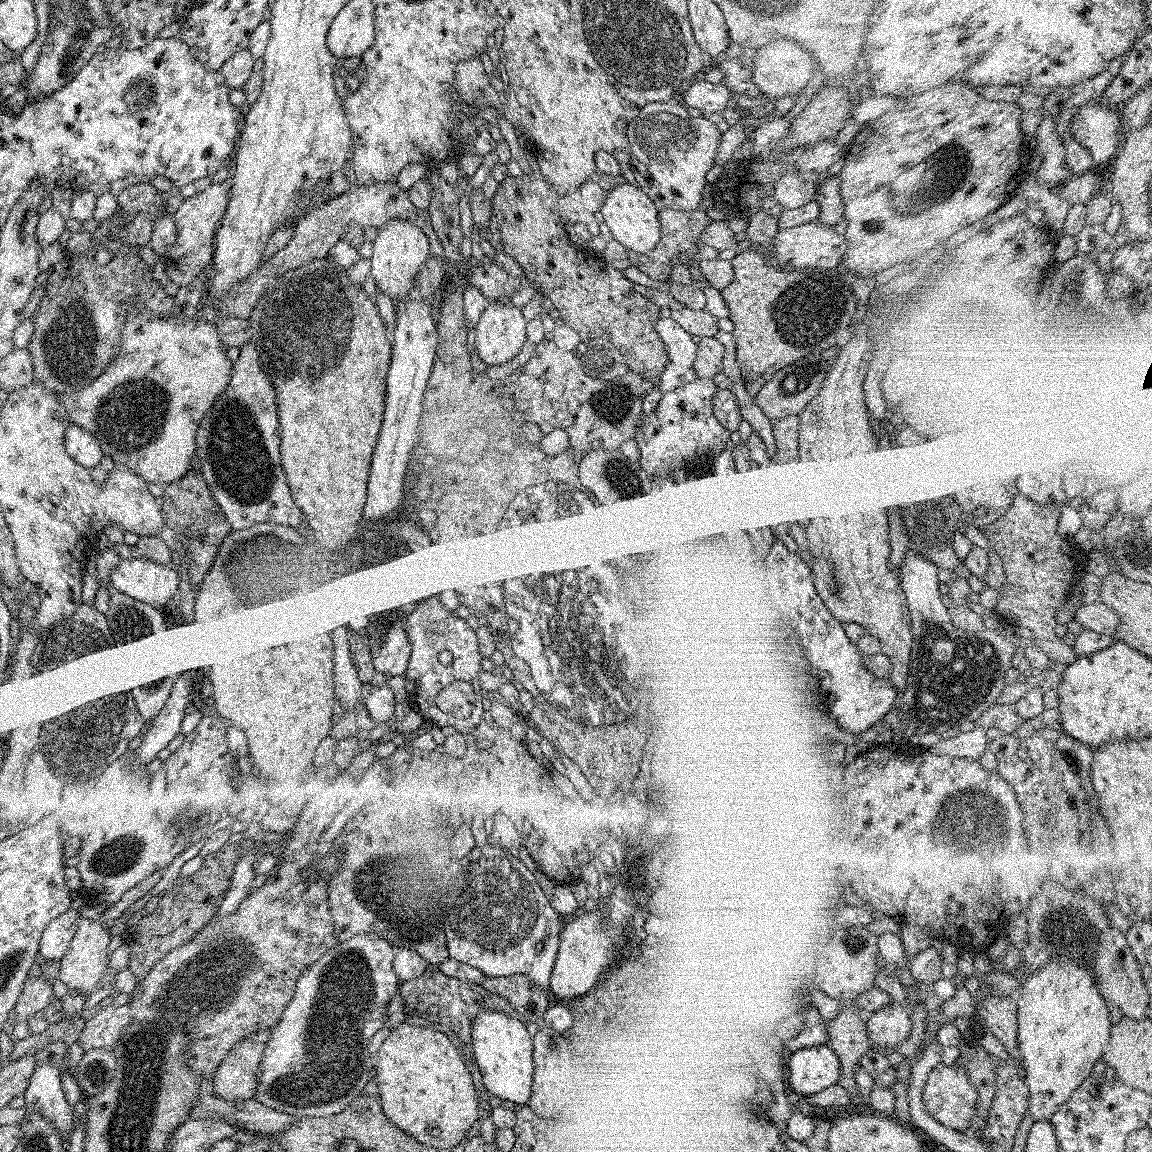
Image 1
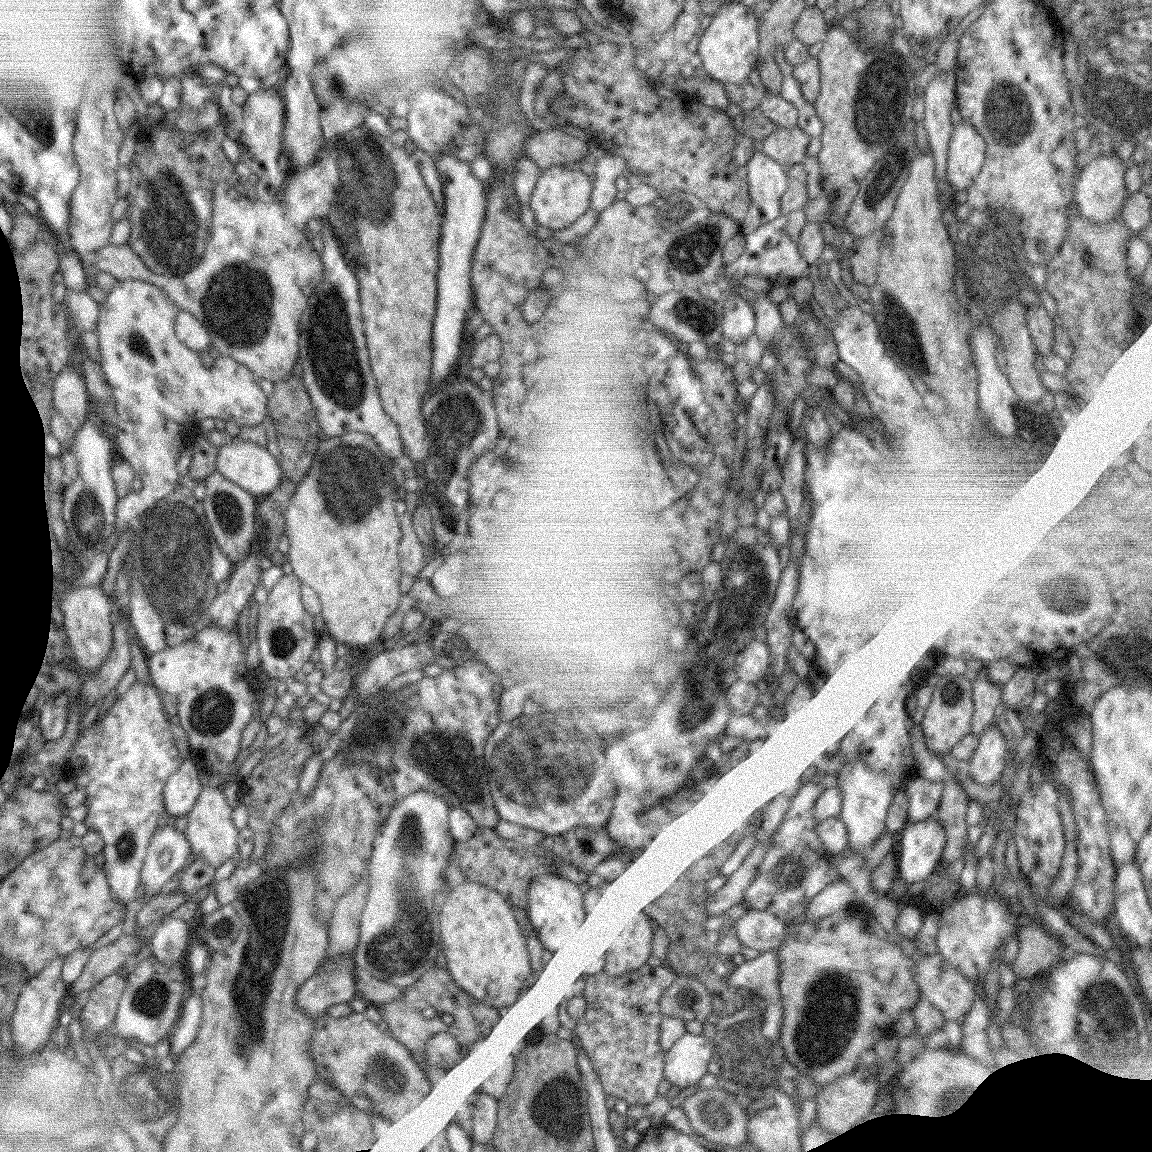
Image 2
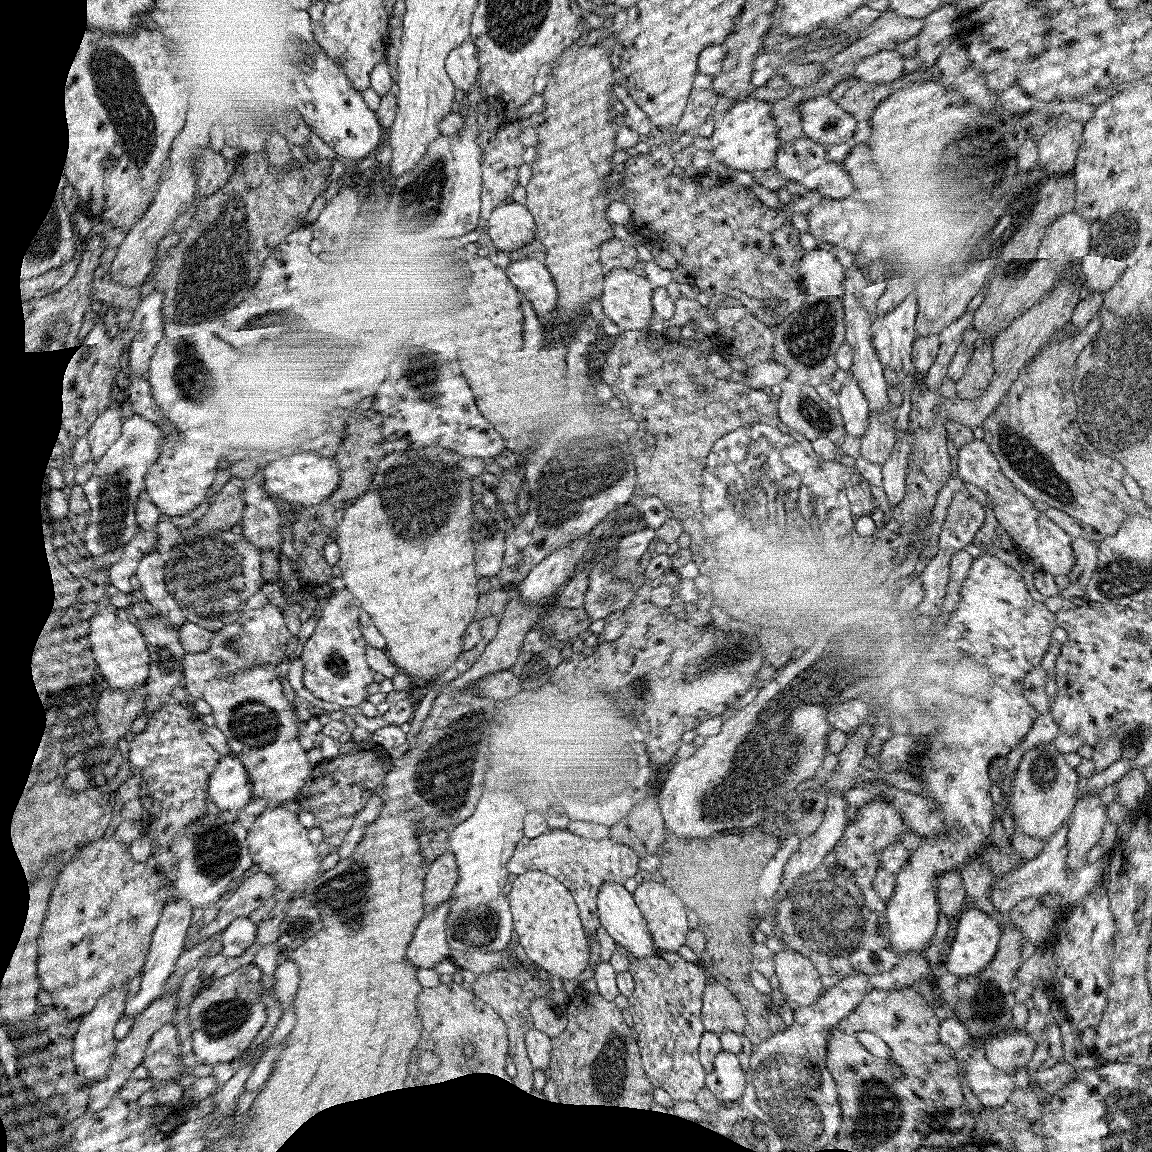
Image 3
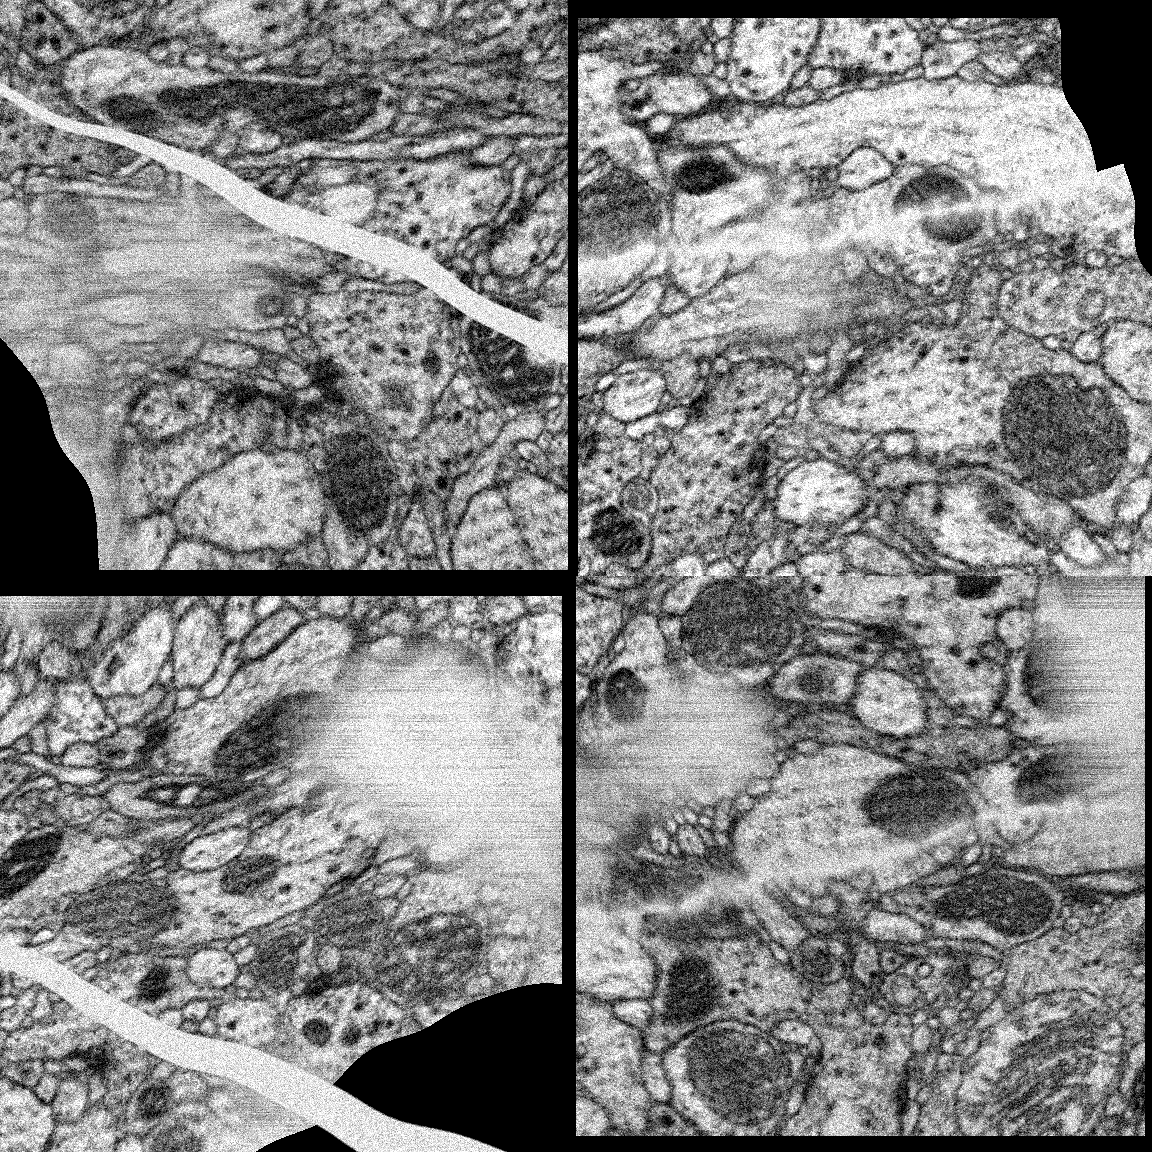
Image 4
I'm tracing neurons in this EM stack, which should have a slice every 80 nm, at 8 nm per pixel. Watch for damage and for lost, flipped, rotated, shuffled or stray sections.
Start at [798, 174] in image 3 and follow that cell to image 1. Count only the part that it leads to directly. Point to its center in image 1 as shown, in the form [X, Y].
[691, 297]

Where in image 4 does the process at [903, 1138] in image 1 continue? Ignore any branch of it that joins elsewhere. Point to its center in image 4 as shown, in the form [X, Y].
[73, 364]

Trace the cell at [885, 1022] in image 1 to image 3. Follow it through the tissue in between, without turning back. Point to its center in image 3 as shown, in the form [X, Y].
[1087, 823]

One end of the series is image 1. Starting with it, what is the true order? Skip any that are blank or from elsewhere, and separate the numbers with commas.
1, 2, 4, 3

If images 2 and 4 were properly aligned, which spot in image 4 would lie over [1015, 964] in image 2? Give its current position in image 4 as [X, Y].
[72, 407]

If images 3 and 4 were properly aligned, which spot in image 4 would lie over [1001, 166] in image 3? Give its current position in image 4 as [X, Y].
[283, 750]

